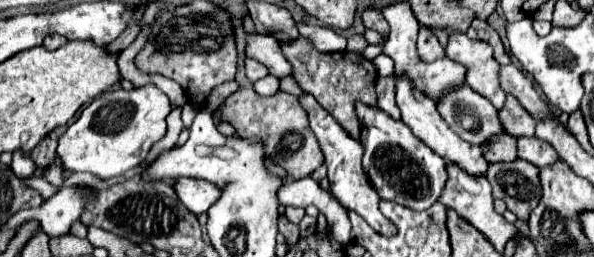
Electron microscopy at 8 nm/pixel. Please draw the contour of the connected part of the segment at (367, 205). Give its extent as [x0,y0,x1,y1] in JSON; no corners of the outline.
[300,93,396,235]

